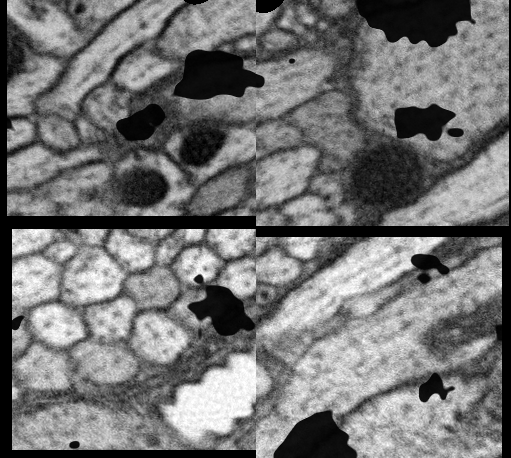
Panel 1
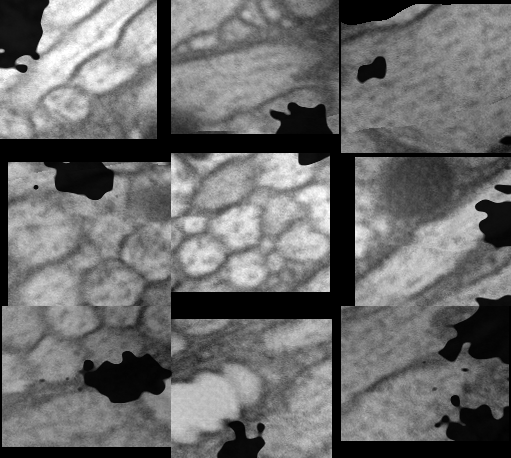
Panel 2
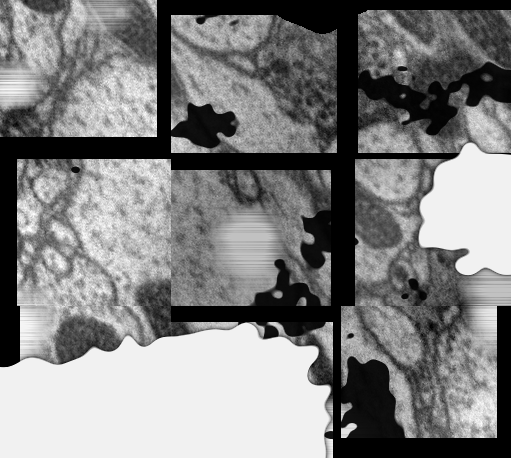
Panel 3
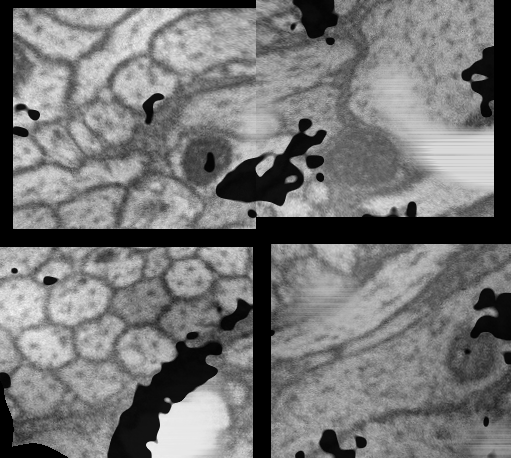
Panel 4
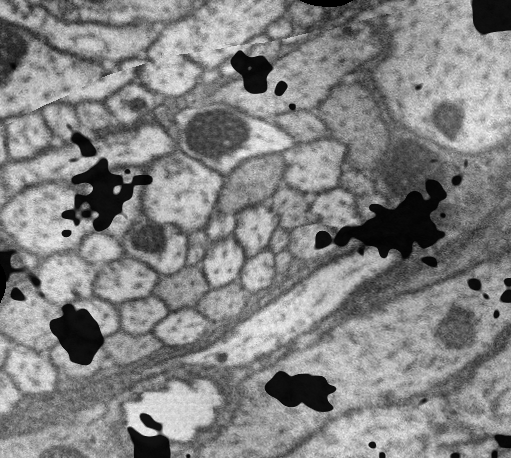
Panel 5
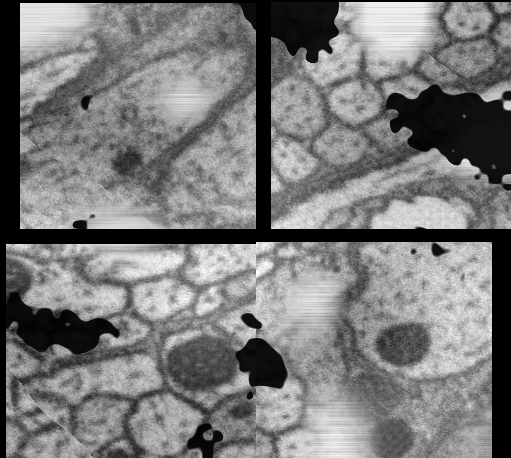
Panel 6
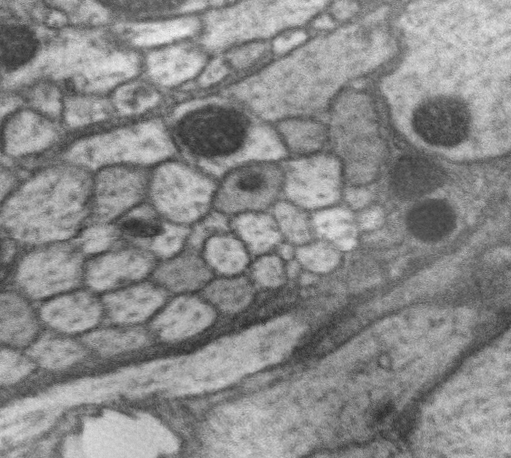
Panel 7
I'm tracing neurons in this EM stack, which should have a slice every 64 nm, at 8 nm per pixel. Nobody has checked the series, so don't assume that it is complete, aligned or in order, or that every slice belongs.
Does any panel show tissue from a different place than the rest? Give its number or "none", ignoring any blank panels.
3

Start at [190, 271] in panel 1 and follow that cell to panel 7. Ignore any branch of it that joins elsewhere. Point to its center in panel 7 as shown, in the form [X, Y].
[229, 254]

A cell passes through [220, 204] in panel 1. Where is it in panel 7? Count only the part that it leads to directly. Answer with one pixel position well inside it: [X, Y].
[250, 189]

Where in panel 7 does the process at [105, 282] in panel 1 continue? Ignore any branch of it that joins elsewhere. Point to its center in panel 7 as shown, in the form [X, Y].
[116, 270]

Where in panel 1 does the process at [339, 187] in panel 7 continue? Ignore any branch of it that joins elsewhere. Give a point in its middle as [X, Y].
[282, 176]

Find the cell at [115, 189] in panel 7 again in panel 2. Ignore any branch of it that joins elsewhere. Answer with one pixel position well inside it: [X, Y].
[104, 206]

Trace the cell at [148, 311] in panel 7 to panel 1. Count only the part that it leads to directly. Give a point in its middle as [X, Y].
[114, 321]

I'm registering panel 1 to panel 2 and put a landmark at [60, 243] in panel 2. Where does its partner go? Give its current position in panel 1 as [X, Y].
[47, 234]

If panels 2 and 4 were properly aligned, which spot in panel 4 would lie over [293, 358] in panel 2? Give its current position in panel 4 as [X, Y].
[303, 359]

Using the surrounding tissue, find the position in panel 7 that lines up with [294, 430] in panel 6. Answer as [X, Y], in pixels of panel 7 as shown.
[328, 210]

